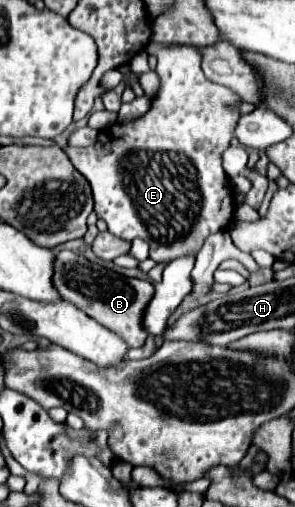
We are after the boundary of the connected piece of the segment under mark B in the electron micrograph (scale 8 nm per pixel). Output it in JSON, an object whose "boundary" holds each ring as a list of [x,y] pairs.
{"boundary":[[[60,251],[54,257],[54,287],[58,289],[62,299],[74,303],[78,309],[82,309],[88,317],[96,319],[106,329],[122,335],[122,339],[130,347],[144,345],[148,333],[142,329],[142,313],[154,293],[150,281],[118,275],[110,269],[104,269],[102,265],[90,263],[86,257],[76,255],[74,251]]]}

